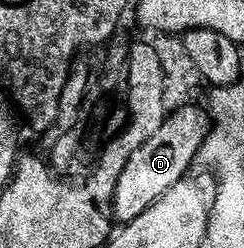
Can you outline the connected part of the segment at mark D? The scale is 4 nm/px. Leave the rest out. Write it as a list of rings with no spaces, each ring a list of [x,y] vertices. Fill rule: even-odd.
[[[194,104],[170,113],[162,128],[131,156],[126,168],[121,170],[113,197],[113,216],[118,223],[124,224],[135,220],[135,216],[143,216],[143,212],[147,212],[147,208],[151,208],[151,204],[155,204],[155,200],[163,196],[163,192],[185,181],[211,128],[208,113],[204,113],[199,107],[200,105]]]

